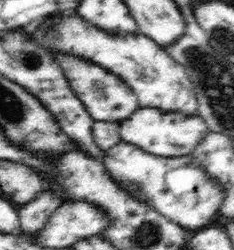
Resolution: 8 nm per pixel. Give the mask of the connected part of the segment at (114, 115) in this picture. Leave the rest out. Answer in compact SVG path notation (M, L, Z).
M52 53L52 56L62 68L71 90L85 105L93 120L118 123L129 118L133 112L139 109L139 99L135 96L131 87L121 80L119 76L77 55Z

